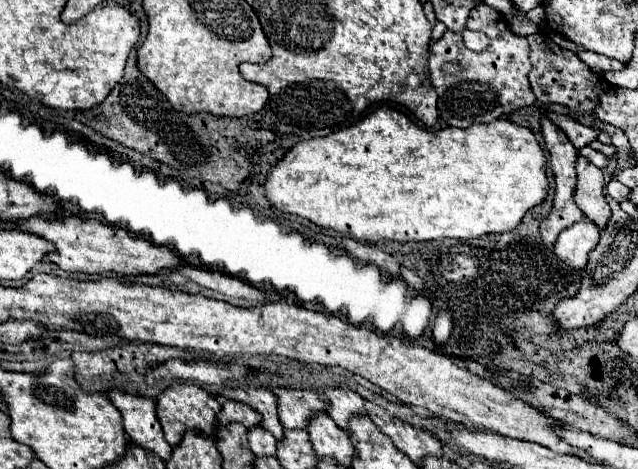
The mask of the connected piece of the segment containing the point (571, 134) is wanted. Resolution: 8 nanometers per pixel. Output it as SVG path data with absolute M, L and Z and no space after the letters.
M549 115L549 117L551 117L551 121L553 121L555 125L559 125L559 127L565 131L565 135L567 135L569 141L575 145L575 149L581 149L581 147L589 145L589 143L595 141L597 135L599 135L597 129L579 123L579 121L577 121L575 117L571 117L571 115Z

